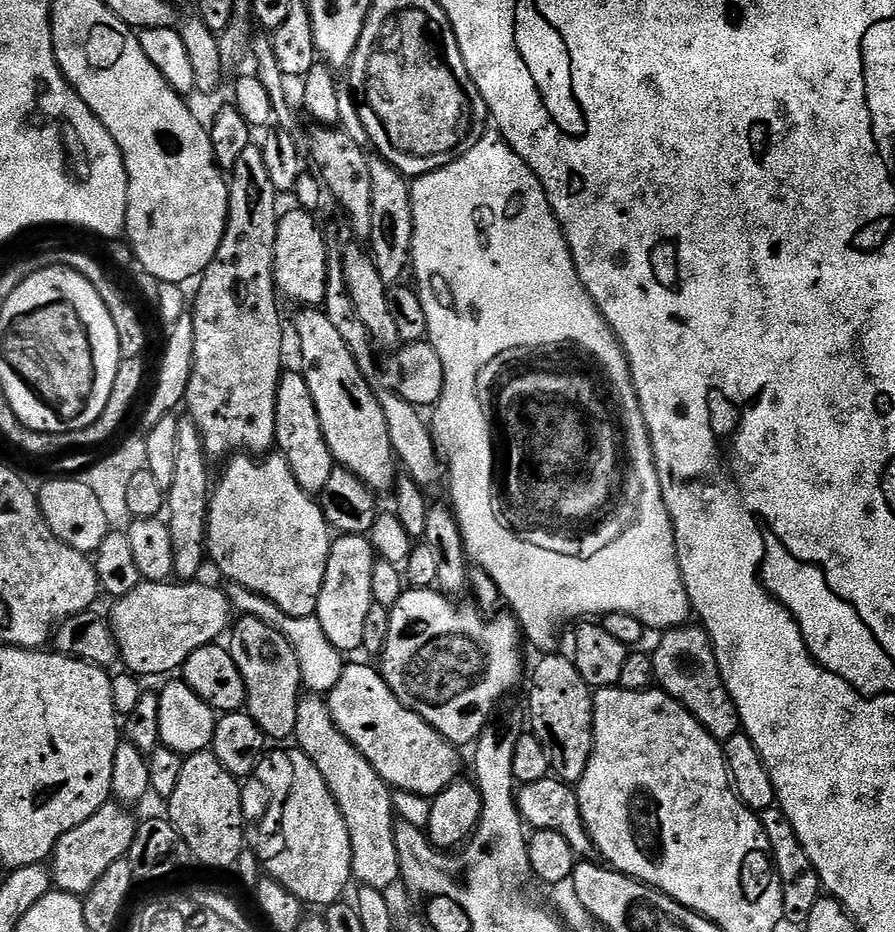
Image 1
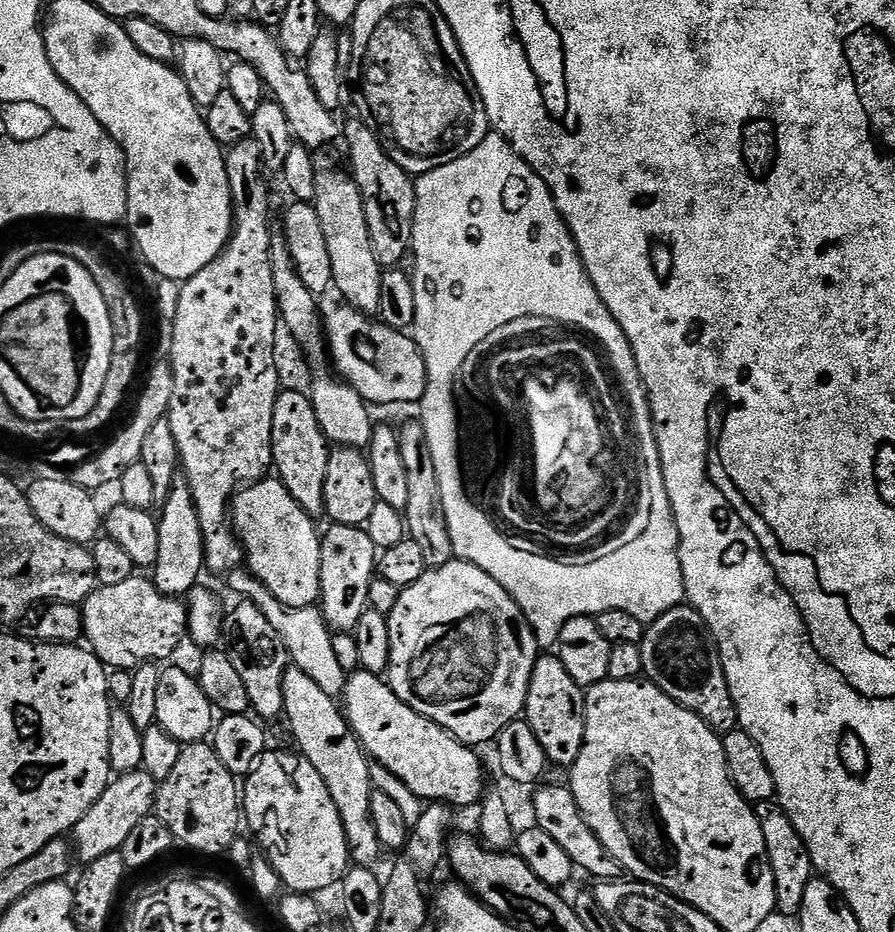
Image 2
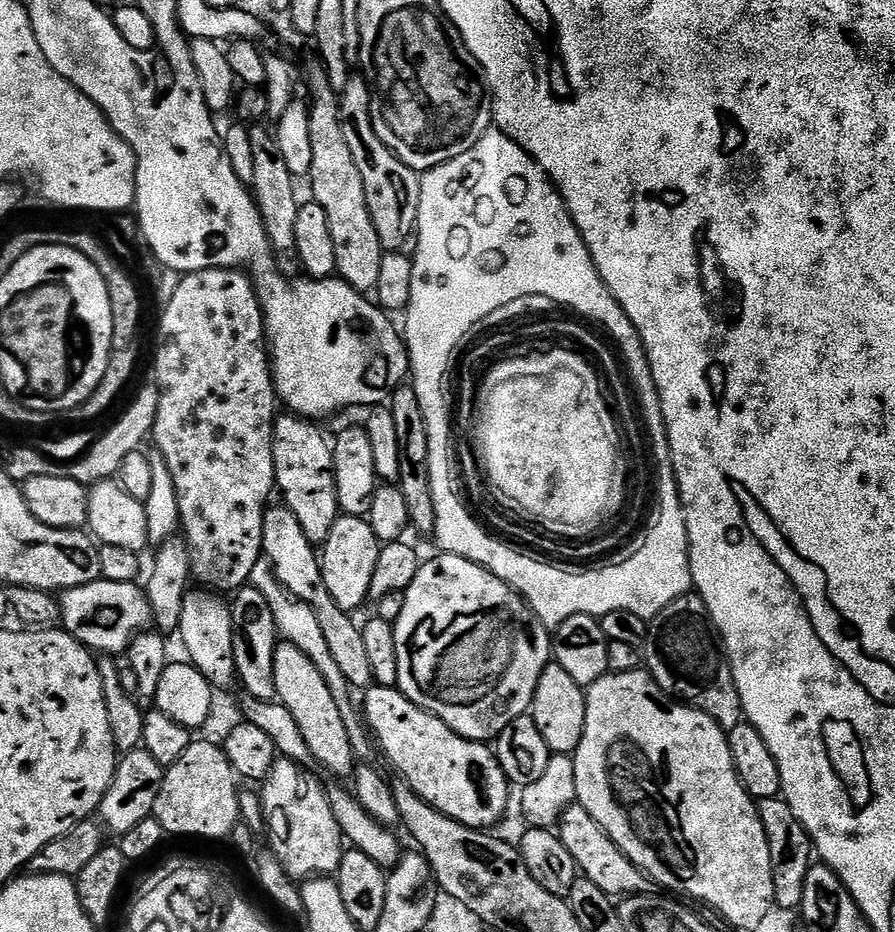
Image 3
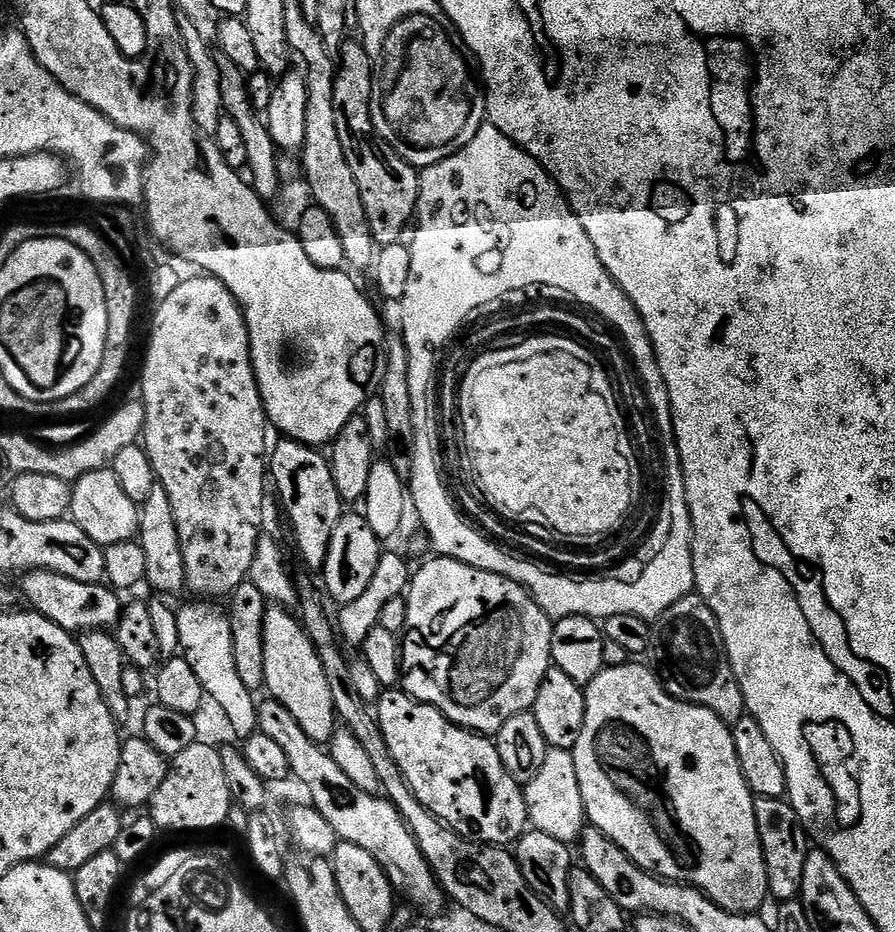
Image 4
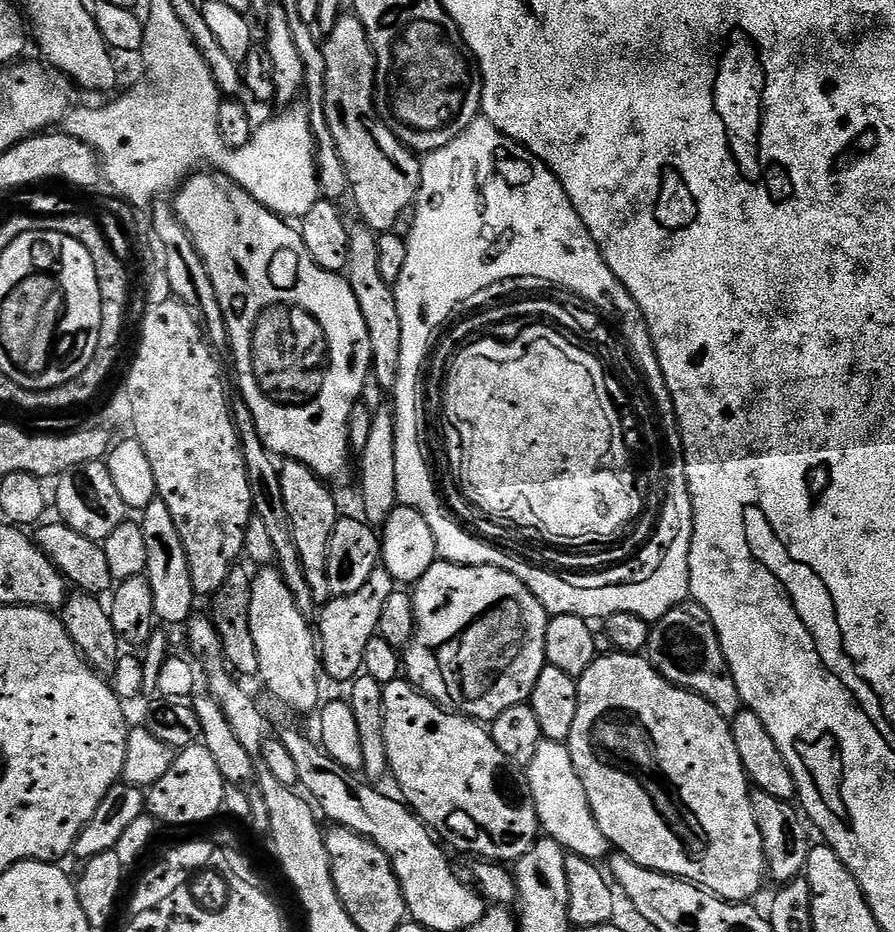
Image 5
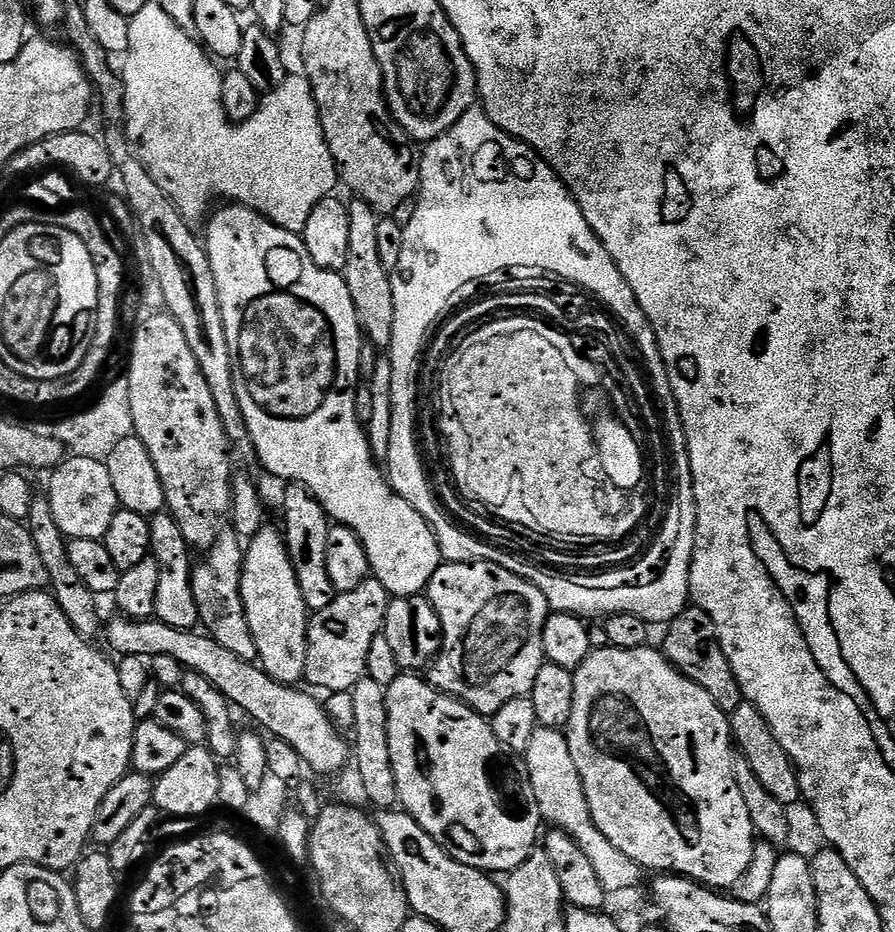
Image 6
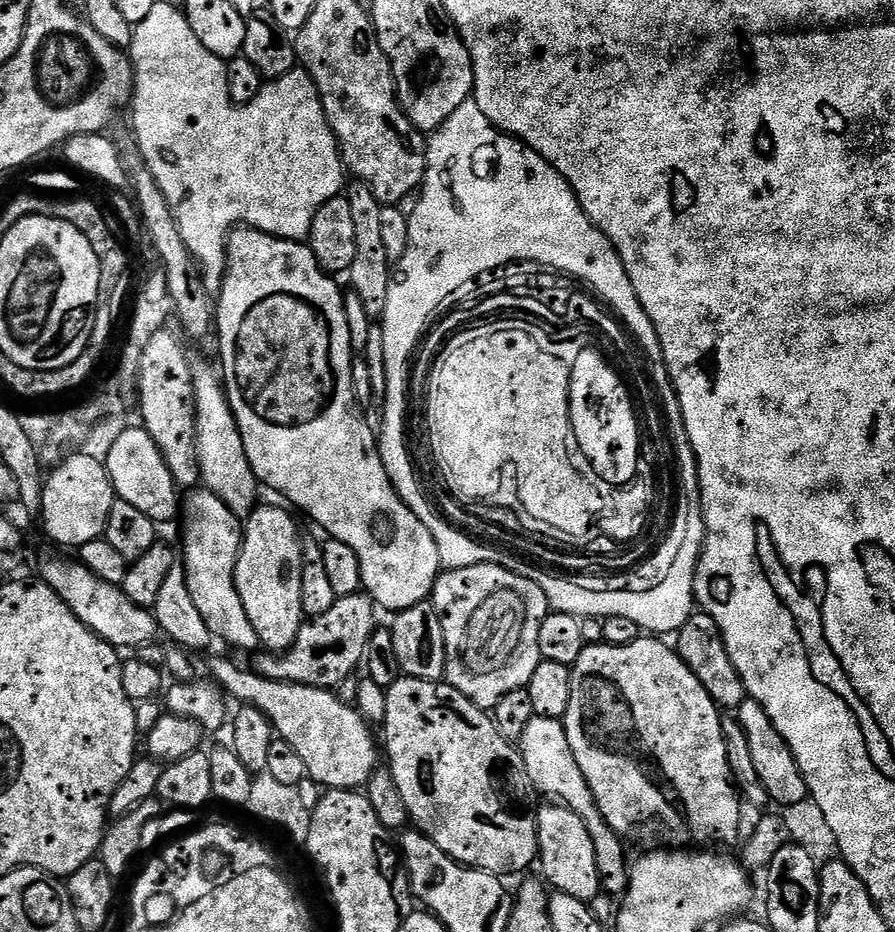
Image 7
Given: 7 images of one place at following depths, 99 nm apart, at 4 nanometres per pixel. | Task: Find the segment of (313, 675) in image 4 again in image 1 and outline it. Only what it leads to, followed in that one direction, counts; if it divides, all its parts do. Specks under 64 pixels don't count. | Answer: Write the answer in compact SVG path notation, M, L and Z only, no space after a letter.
M308 694L301 699L298 706L298 720L294 733L295 747L318 766L318 774L326 782L342 818L346 822L346 830L350 834L352 847L352 875L363 887L388 890L392 883L400 880L400 863L398 862L398 846L394 846L394 830L397 817L392 807L393 789L370 766L370 762L355 746L336 728L334 718L328 709L327 699L320 694Z

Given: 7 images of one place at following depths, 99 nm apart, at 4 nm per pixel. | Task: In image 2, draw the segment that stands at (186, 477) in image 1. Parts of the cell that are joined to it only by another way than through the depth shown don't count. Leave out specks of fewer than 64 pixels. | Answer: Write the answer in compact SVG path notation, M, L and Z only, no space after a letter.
M178 474L172 483L172 490L170 494L167 496L167 502L162 505L161 513L159 513L157 524L159 526L159 534L158 534L158 558L155 560L152 567L152 581L155 587L162 593L164 596L175 596L177 598L185 597L193 587L195 587L201 578L199 578L200 574L204 572L204 539L201 534L201 527L198 523L198 514L197 508L194 506L193 495L190 494L190 488L188 486L188 480L182 474Z

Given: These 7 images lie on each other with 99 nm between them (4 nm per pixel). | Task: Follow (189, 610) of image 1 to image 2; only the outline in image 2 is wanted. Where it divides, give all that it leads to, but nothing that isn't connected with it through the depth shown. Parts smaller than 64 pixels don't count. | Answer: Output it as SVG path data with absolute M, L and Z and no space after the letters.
M144 574L126 578L126 582L118 582L118 586L97 587L85 598L82 611L83 639L87 647L112 670L135 670L149 662L168 660L186 640L188 609L185 601L164 596Z

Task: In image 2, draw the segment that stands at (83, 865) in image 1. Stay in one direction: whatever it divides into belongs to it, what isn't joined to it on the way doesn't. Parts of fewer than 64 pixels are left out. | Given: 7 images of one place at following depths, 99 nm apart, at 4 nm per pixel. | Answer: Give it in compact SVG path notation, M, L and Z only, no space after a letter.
M143 770L117 775L109 783L108 789L100 795L98 802L90 806L88 813L76 823L70 833L79 863L81 860L81 865L87 866L106 854L118 852L126 842L126 837L133 832L134 826L138 826L142 818L153 815L157 787L158 781L150 778L150 774Z

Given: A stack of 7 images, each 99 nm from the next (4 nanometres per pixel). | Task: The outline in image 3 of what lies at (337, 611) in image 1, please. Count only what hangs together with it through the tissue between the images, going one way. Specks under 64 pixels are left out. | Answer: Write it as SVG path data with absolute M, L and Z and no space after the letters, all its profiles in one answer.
M341 515L334 522L331 530L329 530L326 542L322 545L320 569L324 575L326 590L330 594L330 598L334 598L336 605L344 612L349 614L355 613L355 608L362 607L364 600L367 601L369 599L370 578L374 578L374 566L378 566L381 547L382 543L378 537L375 536L369 521L358 516Z

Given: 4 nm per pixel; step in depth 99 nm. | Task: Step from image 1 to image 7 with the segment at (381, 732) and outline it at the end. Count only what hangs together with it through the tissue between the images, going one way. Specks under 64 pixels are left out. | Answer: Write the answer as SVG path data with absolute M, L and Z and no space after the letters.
M401 675L386 689L386 718L382 721L384 740L388 743L387 767L392 770L394 782L398 782L398 790L402 794L402 802L406 802L411 823L424 835L429 836L451 860L457 860L466 868L478 868L481 872L505 874L504 872L524 872L535 865L540 847L536 833L536 814L538 811L538 793L526 776L526 762L519 747L513 741L502 738L495 719L485 709L478 707L466 694L462 694L454 686L439 680L416 680L412 676Z

